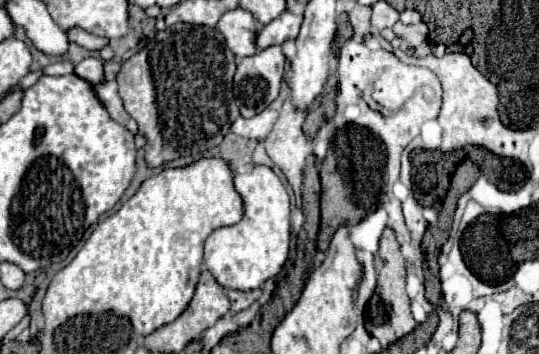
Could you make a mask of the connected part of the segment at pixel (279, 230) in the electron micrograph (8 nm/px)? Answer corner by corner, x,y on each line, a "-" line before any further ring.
254,167
250,173
236,173
234,175
236,191
244,199
244,217
240,223
230,227
220,227
212,231
204,243
204,267
214,275
214,279
224,289
238,289
238,291
252,291
264,285
264,281
276,277
282,265
288,259
290,251
290,197
282,181
274,175
270,167

